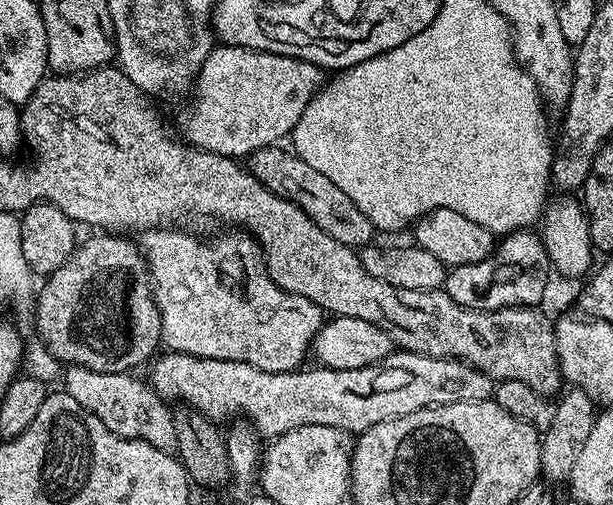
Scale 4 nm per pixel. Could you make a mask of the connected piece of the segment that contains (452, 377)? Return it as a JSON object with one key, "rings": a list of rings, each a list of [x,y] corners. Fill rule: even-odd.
{"rings":[[[173,352],[159,353],[153,359],[153,366],[154,371],[148,375],[148,381],[154,391],[167,402],[188,405],[219,424],[225,423],[225,418],[250,418],[249,425],[266,440],[273,440],[284,432],[292,432],[296,428],[312,424],[335,426],[351,436],[357,436],[372,428],[372,424],[408,416],[408,412],[453,402],[485,402],[492,394],[492,379],[484,372],[472,368],[467,362],[461,362],[459,358],[433,358],[409,352],[392,352],[384,360],[368,367],[352,368],[348,371],[299,368],[273,374],[247,362],[197,358],[191,354]]]}

